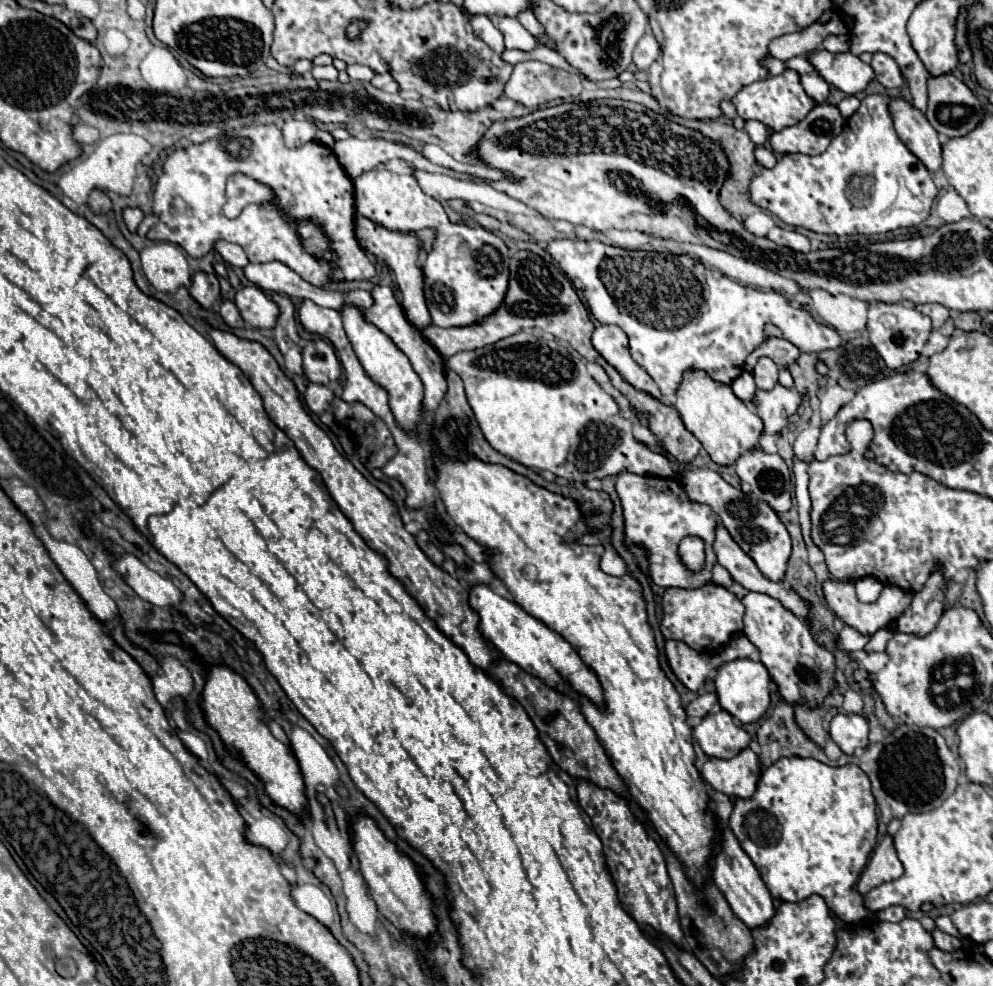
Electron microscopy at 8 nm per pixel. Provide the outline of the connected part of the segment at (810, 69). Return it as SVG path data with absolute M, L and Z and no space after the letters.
M795 56L795 58L787 60L785 64L787 64L791 70L799 72L799 74L815 74L815 72L817 72L817 70L815 70L815 66L811 64L811 60L809 60L809 58L805 58L805 56Z

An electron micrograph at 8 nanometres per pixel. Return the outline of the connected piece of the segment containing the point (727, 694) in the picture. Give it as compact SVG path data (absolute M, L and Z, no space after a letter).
M747 658L721 664L717 668L717 676L715 676L715 690L717 690L717 698L719 698L721 708L727 710L741 724L757 722L765 714L765 710L769 708L769 702L771 702L767 668L761 662L753 662Z

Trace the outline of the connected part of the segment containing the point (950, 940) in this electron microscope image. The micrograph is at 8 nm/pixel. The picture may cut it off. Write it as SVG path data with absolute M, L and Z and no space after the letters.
M935 930L933 932L933 940L935 940L935 946L939 948L939 950L943 950L943 952L953 952L955 950L955 938L953 936L949 936L949 934L945 934L945 932L941 932L941 930Z

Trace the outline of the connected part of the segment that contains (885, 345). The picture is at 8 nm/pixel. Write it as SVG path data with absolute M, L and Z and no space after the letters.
M871 302L867 330L869 330L871 344L883 356L887 368L901 368L919 358L919 354L929 338L929 332L931 332L931 320L927 320L927 316L923 316L919 310L915 310L913 306L907 306L907 304Z

